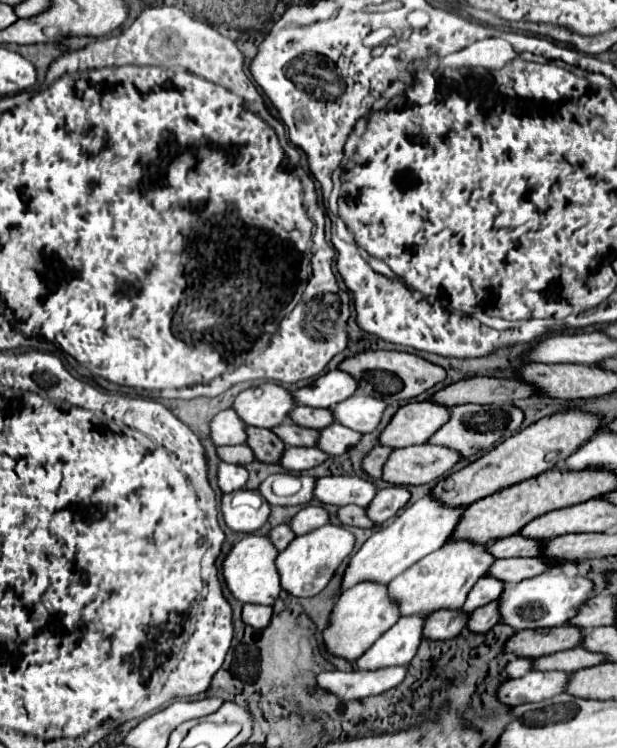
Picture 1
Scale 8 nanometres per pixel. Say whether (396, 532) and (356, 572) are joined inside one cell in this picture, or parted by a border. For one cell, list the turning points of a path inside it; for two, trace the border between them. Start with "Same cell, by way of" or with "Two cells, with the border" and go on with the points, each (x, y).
Same cell, by way of (380, 558)

